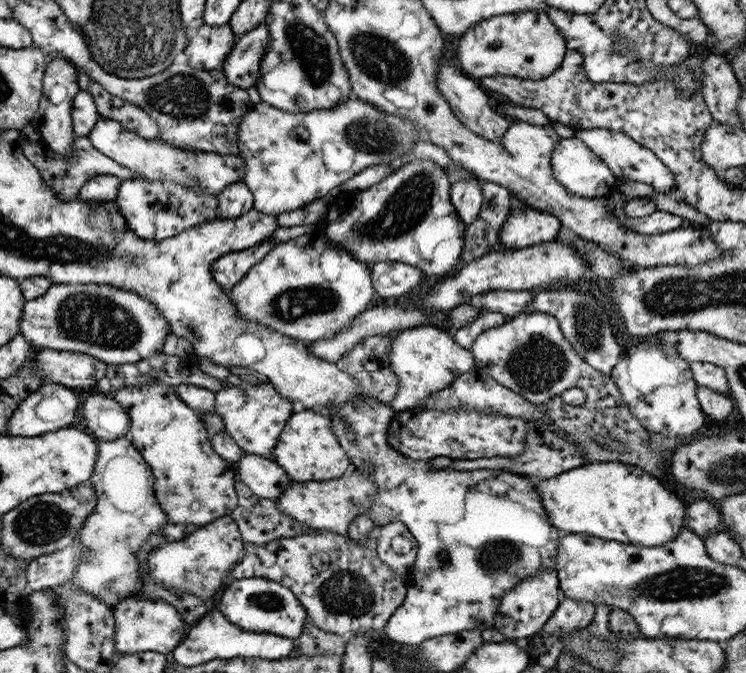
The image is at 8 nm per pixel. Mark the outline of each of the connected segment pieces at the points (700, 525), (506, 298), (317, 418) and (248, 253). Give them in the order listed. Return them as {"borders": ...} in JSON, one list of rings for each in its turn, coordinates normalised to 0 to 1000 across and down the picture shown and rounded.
{"borders":[[[[942,738],[932,741],[918,753],[918,782],[941,798],[961,792],[965,776],[965,762],[961,753],[962,749]]],[[[661,429],[655,434],[642,437],[641,450],[650,458],[650,462],[669,464],[677,470],[694,468],[712,453],[714,440],[706,431],[672,431]]],[[[417,608],[387,617],[369,658],[363,682],[382,698],[390,716],[446,713],[456,709],[469,688],[446,645],[442,621],[432,611]]],[[[355,355],[346,364],[294,380],[283,389],[283,412],[302,435],[308,435],[314,422],[330,410],[334,398],[353,385],[365,366],[362,355]]]]}

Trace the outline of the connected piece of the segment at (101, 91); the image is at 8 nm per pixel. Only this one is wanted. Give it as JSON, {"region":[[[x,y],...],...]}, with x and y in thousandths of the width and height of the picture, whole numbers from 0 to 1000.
{"region":[[[103,105],[102,120],[106,134],[118,137],[125,147],[134,175],[154,178],[170,195],[193,207],[212,202],[209,181],[184,156],[169,153],[162,144],[146,140],[133,123],[119,116],[111,105]]]}

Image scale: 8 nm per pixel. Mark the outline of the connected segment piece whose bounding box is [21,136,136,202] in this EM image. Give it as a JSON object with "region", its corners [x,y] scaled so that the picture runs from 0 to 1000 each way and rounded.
{"region":[[[101,202],[98,210],[99,223],[91,232],[80,232],[74,229],[62,212],[54,205],[39,210],[34,207],[29,214],[28,229],[48,250],[55,267],[74,287],[74,291],[90,300],[105,288],[107,276],[111,276],[119,263],[125,260],[154,260],[161,267],[182,264],[180,256],[172,250],[157,244],[157,239],[149,238],[145,232],[135,229],[127,223],[117,204]]]}

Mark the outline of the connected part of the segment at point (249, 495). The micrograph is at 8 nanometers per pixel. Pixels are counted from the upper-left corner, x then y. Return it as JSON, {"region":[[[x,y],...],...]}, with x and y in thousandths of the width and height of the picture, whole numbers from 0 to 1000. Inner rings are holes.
{"region":[[[315,698],[312,700],[316,750],[307,765],[315,774],[327,808],[334,805],[336,808],[350,810],[363,802],[394,799],[401,795],[417,792],[418,785],[410,783],[402,776],[398,776],[394,770],[385,768],[383,764],[379,764],[379,761],[369,752],[365,743],[342,737],[328,719],[323,716],[322,707],[315,703]]]}

